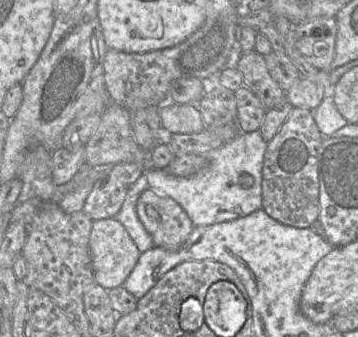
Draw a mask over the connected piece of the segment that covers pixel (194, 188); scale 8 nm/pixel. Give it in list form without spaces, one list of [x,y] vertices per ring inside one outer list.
[[[260,130],[240,133],[233,141],[204,154],[209,164],[190,177],[177,177],[166,170],[145,171],[149,187],[174,199],[187,213],[194,226],[208,226],[245,217],[262,208],[262,168],[266,142]]]

